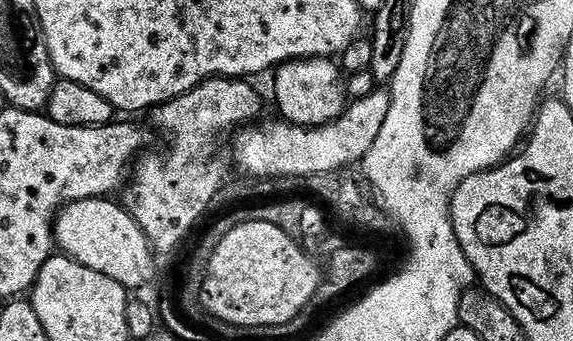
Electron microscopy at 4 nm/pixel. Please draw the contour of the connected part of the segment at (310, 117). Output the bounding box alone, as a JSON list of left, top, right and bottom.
[275,57,345,125]

